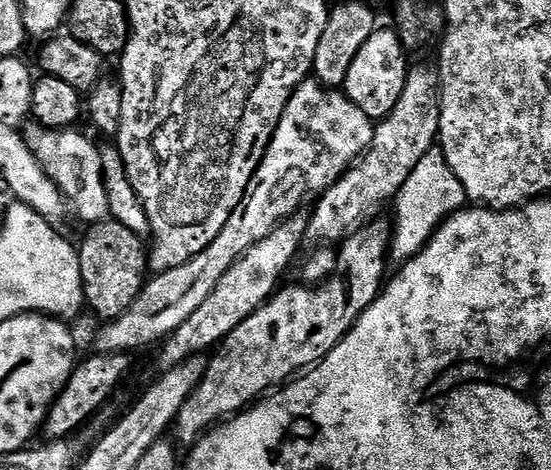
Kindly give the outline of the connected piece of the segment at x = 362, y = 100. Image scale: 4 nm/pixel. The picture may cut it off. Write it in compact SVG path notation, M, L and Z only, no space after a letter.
M387 26L374 31L372 38L368 38L364 46L360 46L360 54L356 54L352 66L348 66L345 94L353 104L360 106L360 110L364 110L364 114L368 114L370 120L377 122L384 119L392 110L392 106L400 100L408 71L406 59L408 53L403 48L397 31Z

